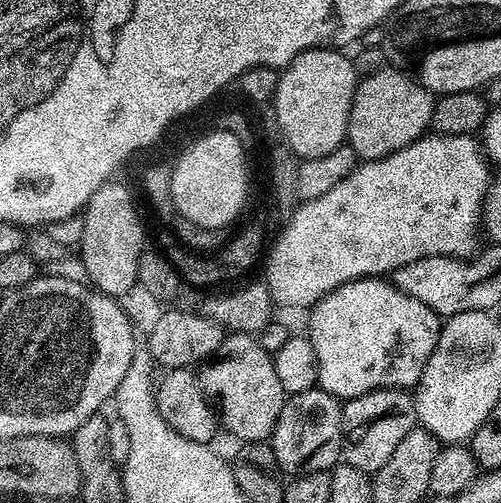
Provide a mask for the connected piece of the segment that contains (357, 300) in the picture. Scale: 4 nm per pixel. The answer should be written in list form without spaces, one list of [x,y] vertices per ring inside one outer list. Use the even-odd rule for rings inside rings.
[[[384,277],[350,281],[312,304],[310,314],[306,337],[314,345],[318,357],[318,385],[341,401],[380,391],[383,387],[415,388],[422,377],[423,367],[438,344],[442,324],[441,316],[422,305],[422,301],[399,291]]]

